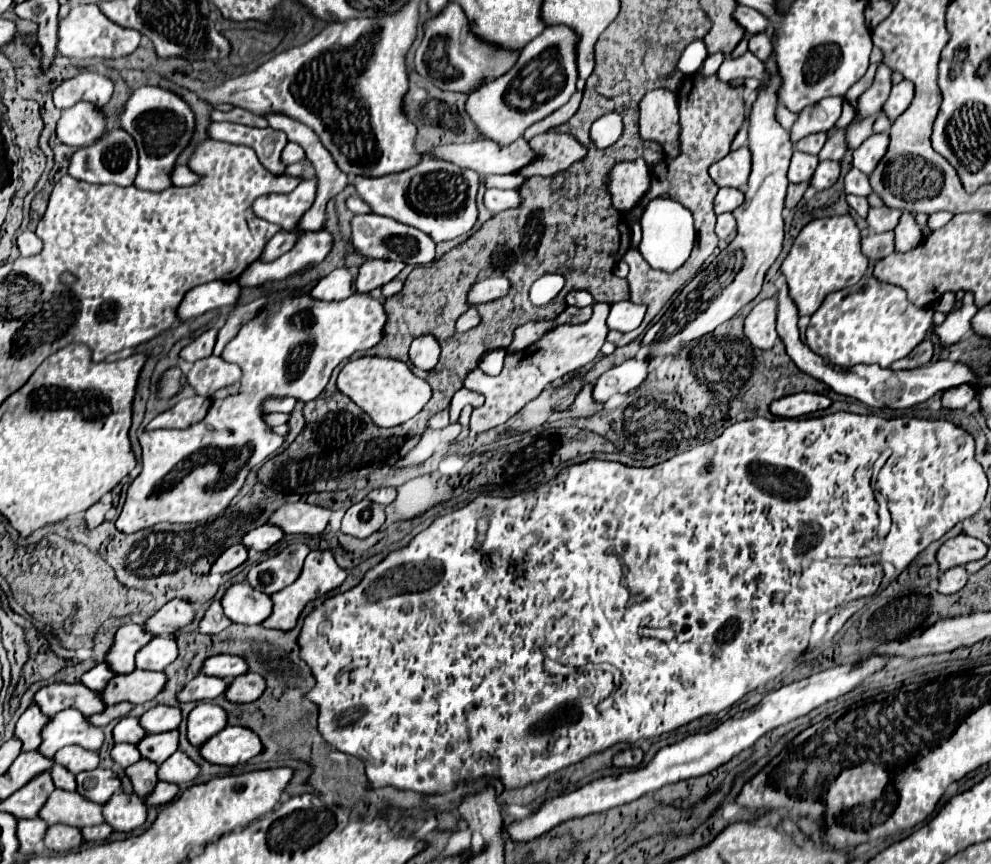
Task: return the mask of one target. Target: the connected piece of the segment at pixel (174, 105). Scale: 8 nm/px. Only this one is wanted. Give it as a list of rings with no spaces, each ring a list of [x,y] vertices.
[[[159,86],[137,88],[117,118],[119,126],[133,136],[139,148],[139,174],[135,186],[141,190],[165,190],[171,186],[169,172],[175,166],[179,152],[189,144],[193,134],[193,112],[191,108],[173,92]]]

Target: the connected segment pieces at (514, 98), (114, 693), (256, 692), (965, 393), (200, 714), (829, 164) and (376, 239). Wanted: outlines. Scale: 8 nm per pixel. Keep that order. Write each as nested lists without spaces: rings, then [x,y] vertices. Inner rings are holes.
[[[547,26],[537,38],[523,48],[521,58],[501,78],[485,84],[475,90],[467,100],[467,110],[477,128],[485,134],[485,138],[493,142],[501,142],[507,146],[509,142],[523,136],[523,132],[561,108],[569,102],[577,84],[577,44],[579,36],[567,26]]]
[[[133,670],[131,674],[117,676],[109,686],[103,690],[103,698],[107,704],[119,704],[119,702],[133,702],[133,704],[145,704],[153,700],[167,684],[167,676],[163,672],[145,672],[145,670]]]
[[[247,672],[233,680],[231,688],[225,692],[229,702],[255,702],[265,692],[265,680],[259,674]]]
[[[959,386],[959,388],[953,388],[953,390],[947,390],[941,398],[941,404],[943,408],[947,410],[961,410],[965,408],[971,400],[975,398],[973,390],[969,390],[969,386]]]
[[[211,702],[197,704],[187,722],[187,738],[193,746],[201,746],[211,736],[221,732],[227,726],[227,712]]]
[[[821,160],[813,178],[811,178],[811,184],[817,188],[817,190],[825,190],[825,188],[831,188],[837,178],[841,174],[841,164],[839,162],[833,162],[833,160]]]
[[[357,214],[351,222],[353,230],[353,244],[355,250],[369,258],[387,258],[387,260],[399,260],[405,264],[431,264],[435,260],[435,242],[425,236],[425,232],[405,226],[401,222],[393,222],[393,218],[385,218],[379,214]]]

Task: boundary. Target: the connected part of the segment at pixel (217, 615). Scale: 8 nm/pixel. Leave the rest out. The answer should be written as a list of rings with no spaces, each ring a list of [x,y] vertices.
[[[213,600],[209,610],[205,612],[205,618],[199,624],[199,632],[203,632],[203,634],[219,634],[229,626],[231,626],[231,622],[229,622],[229,618],[225,618],[221,602]]]

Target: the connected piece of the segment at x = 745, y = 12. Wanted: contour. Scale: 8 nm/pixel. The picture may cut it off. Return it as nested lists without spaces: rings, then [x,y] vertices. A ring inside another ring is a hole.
[[[737,6],[735,18],[749,34],[761,34],[769,28],[769,20],[761,12],[757,12],[753,8],[747,8],[747,6]]]

